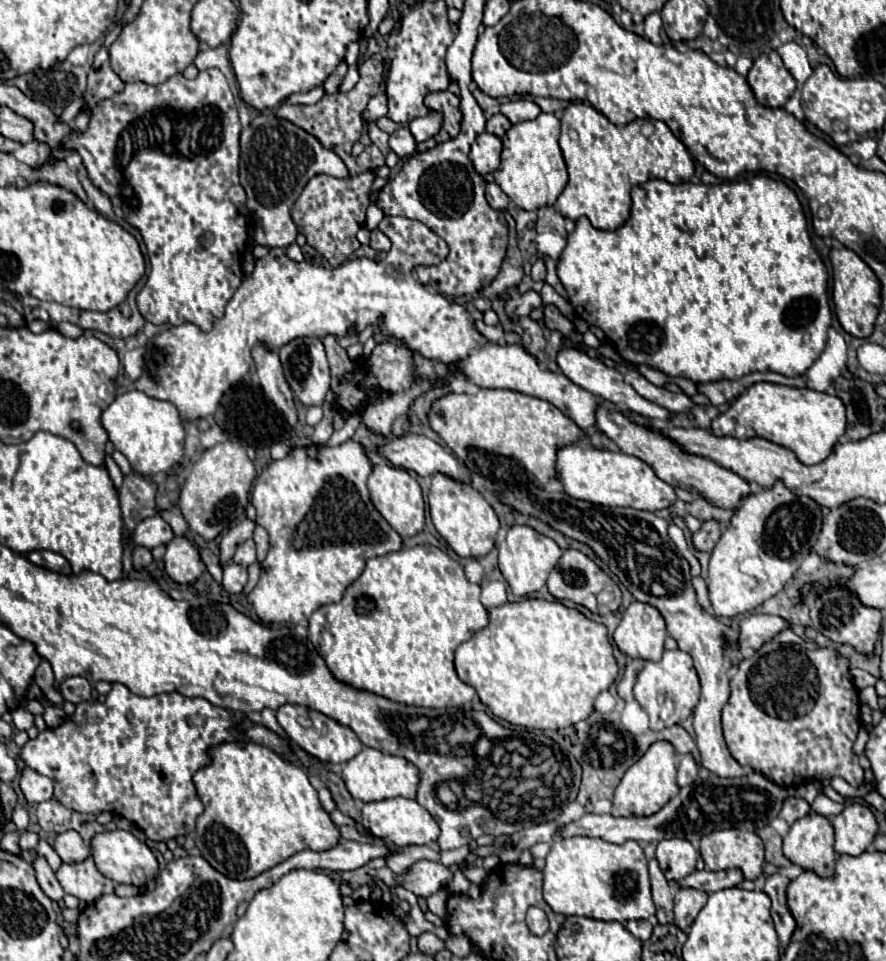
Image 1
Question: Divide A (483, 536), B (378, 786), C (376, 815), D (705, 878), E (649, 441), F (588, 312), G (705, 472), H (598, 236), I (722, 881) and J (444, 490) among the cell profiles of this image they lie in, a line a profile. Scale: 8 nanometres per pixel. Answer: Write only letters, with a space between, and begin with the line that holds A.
A J
B
C
D I
E G
F H

